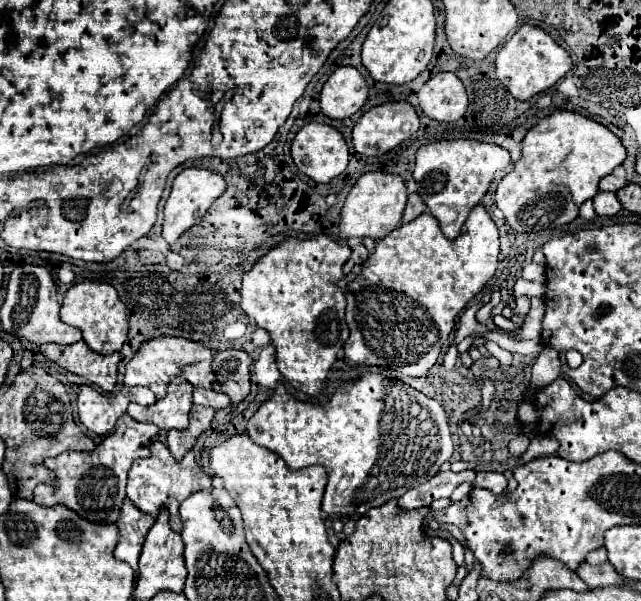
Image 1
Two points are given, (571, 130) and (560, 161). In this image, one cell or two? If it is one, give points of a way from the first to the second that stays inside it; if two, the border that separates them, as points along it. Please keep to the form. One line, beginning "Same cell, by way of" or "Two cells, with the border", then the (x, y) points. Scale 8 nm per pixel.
Same cell, by way of (564, 142)

